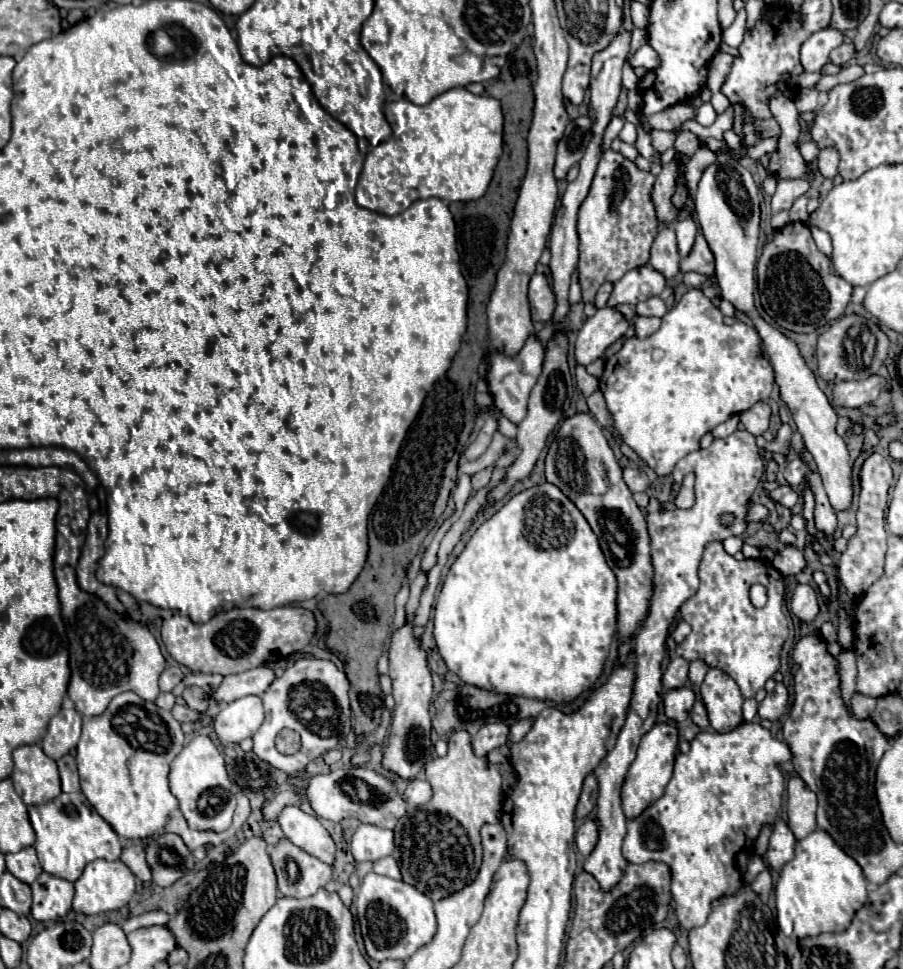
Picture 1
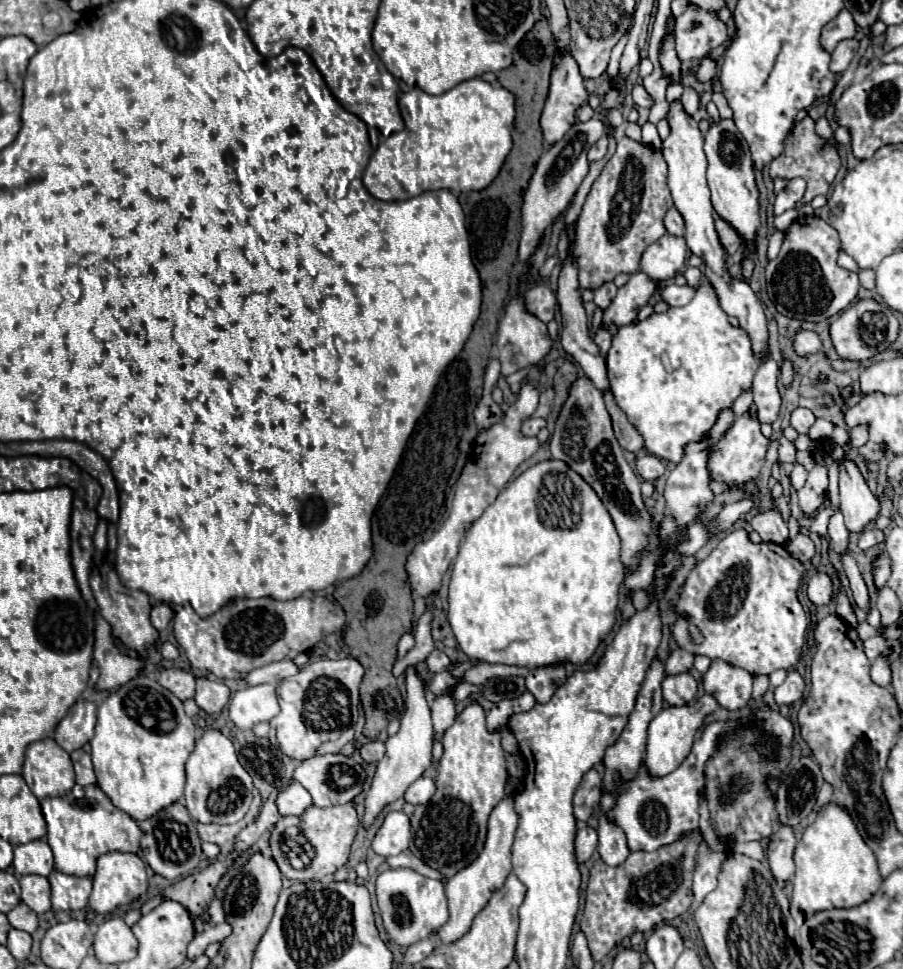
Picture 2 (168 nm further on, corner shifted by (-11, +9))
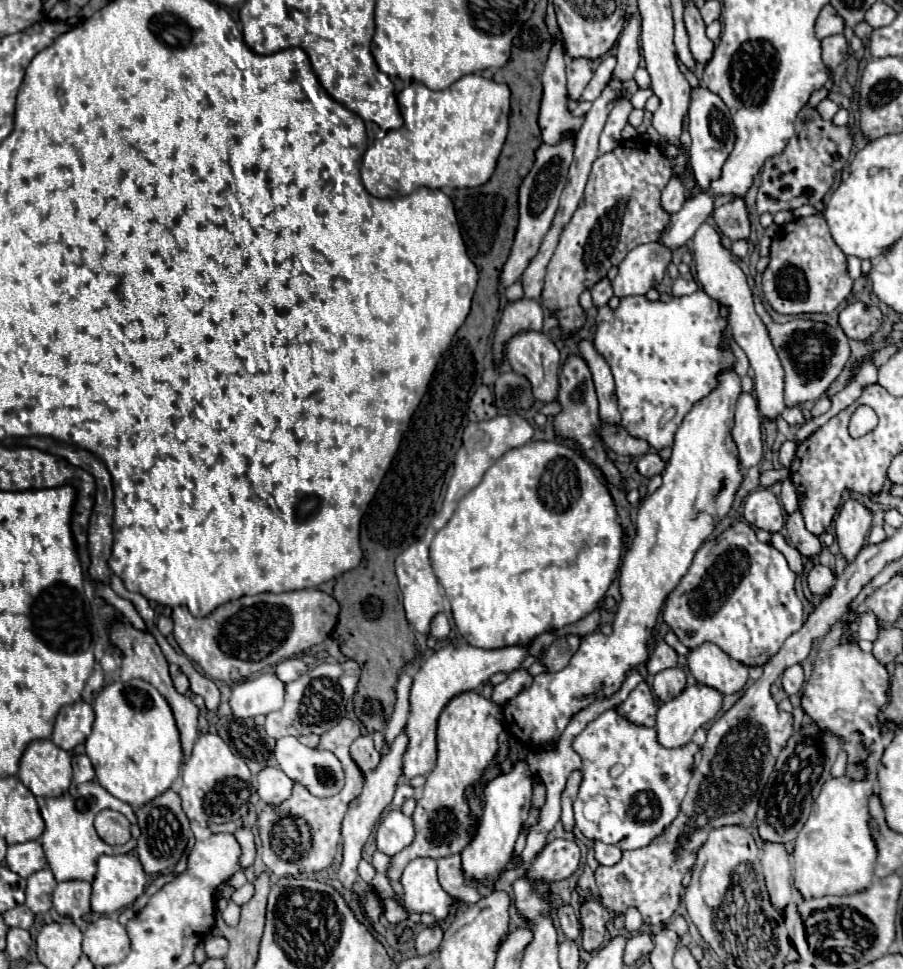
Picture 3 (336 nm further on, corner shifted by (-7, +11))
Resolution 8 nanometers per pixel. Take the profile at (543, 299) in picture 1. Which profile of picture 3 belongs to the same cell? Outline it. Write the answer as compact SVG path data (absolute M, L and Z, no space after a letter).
M518 299L518 301L512 301L504 307L502 311L502 319L500 319L500 325L496 329L496 335L494 335L494 355L496 355L496 361L500 361L502 357L502 349L504 349L504 343L516 335L518 331L524 331L524 329L534 329L534 331L540 331L542 329L542 321L544 321L544 307L540 301L536 299Z

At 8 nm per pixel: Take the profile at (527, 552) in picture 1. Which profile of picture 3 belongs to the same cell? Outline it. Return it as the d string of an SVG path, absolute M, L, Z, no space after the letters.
M530 441L524 447L508 451L504 457L500 457L482 477L480 485L474 487L454 511L452 519L444 529L440 529L432 541L430 547L430 561L436 571L438 581L446 589L446 597L452 605L452 617L456 623L458 633L468 645L474 645L478 649L504 649L510 645L530 645L538 635L546 631L554 631L572 623L578 623L586 615L590 615L602 597L606 595L610 583L618 575L618 565L622 559L622 527L618 523L616 507L612 501L612 495L608 487L602 483L602 479L596 475L594 467L578 455L574 449L560 445L556 441Z

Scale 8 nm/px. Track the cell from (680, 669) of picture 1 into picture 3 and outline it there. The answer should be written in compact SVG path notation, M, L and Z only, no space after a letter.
M660 641L660 643L656 645L656 649L652 651L652 655L650 655L648 663L646 663L648 673L652 673L652 675L656 675L656 673L660 673L660 671L664 671L664 669L670 669L670 667L676 667L676 665L678 665L678 655L676 655L676 651L674 651L670 645L666 645L664 641Z

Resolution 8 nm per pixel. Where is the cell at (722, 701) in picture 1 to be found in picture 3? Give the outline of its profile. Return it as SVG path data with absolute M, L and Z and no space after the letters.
M704 643L702 647L692 649L688 667L700 685L718 689L722 695L742 691L749 679L749 667L728 657L714 643Z

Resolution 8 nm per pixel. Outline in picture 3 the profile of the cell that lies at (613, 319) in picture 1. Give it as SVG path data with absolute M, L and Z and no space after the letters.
M660 243L638 245L620 263L618 277L612 281L614 295L622 299L646 295L650 289L656 289L662 283L664 271L670 261L672 253Z

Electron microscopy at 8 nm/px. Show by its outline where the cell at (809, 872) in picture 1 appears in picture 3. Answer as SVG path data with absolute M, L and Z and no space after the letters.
M878 739L872 745L872 753L866 761L868 777L864 781L852 781L848 777L828 779L822 785L818 799L812 805L812 813L796 837L792 851L794 859L794 885L804 899L826 895L850 895L866 889L874 879L876 845L868 829L868 797L874 793L876 763L886 747L886 739Z

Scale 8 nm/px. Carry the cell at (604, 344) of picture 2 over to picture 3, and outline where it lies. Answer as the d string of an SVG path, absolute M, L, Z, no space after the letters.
M608 279L598 281L598 283L590 289L590 293L592 293L592 301L594 301L594 305L596 305L598 309L604 307L604 305L608 305L608 301L610 301L610 297L612 297L610 281L608 281Z

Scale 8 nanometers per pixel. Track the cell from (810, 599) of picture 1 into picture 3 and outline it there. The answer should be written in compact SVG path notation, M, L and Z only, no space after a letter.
M814 565L814 569L808 573L808 587L814 595L828 595L834 585L834 573L830 567Z

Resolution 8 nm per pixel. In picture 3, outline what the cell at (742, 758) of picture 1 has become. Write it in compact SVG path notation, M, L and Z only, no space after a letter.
M608 709L574 739L572 747L582 757L584 771L584 781L574 801L576 827L584 833L584 837L616 845L622 851L640 849L646 847L654 837L658 837L664 827L668 827L678 817L690 781L690 765L694 761L694 755L698 753L696 743L688 743L678 749L664 749L656 741L656 729L632 725L614 709Z

